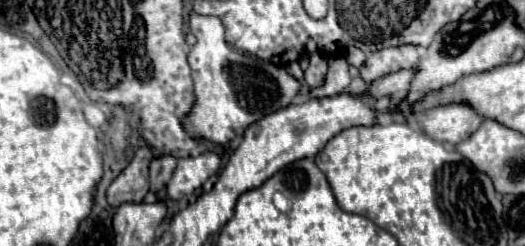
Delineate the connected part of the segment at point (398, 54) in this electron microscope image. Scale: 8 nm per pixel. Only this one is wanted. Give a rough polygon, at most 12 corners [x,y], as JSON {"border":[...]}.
{"border":[[411,44],[379,50],[361,66],[367,84],[411,68],[419,52]]}

